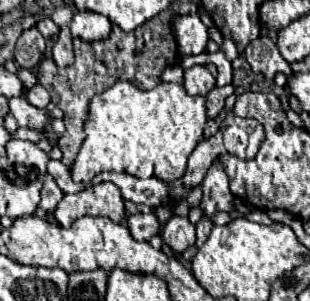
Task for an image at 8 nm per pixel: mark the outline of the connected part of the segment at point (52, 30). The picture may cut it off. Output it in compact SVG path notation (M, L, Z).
M51 18L39 20L39 22L37 22L37 30L43 34L43 38L45 38L45 40L49 40L49 38L53 38L53 36L57 36L57 34L59 34L59 26L57 26Z

